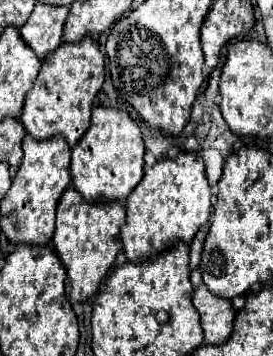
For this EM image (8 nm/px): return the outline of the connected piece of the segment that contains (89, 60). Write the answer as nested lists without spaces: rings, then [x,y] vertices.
[[[83,37],[83,41],[77,43],[61,43],[53,53],[47,53],[31,91],[25,95],[21,111],[25,131],[35,139],[63,135],[73,147],[89,127],[93,97],[99,93],[103,81],[105,61],[95,37]]]

